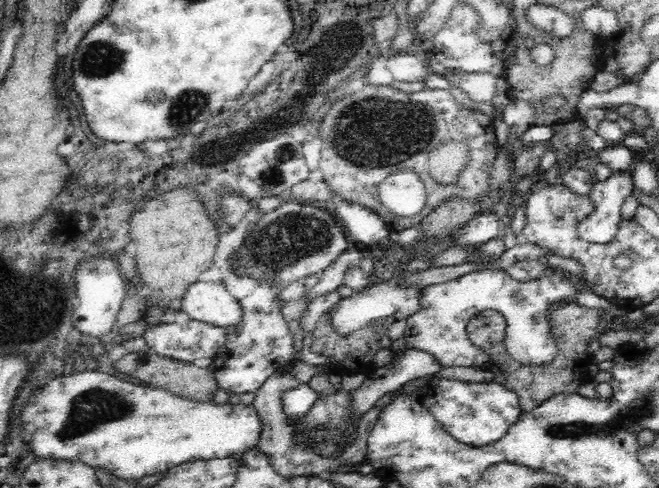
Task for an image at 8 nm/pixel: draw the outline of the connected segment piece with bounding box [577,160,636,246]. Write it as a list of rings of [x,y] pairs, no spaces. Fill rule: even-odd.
[[[633,160],[629,171],[612,174],[604,182],[596,184],[590,194],[590,199],[594,199],[594,212],[577,226],[577,233],[582,239],[599,246],[612,240],[619,227],[622,203],[635,190],[634,172],[636,161]]]

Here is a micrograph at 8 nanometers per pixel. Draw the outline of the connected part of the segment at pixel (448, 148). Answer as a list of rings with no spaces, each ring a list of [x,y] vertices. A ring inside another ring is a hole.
[[[458,141],[440,143],[427,153],[426,159],[426,169],[435,183],[455,183],[468,166],[470,146]]]

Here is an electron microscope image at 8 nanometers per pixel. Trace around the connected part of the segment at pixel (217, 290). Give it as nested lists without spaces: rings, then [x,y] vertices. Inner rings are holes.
[[[196,281],[186,290],[181,309],[191,319],[226,329],[240,324],[244,316],[240,302],[222,282]]]

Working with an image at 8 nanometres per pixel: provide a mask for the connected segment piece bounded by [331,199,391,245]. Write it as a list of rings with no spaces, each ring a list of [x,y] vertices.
[[[339,199],[331,210],[357,241],[370,245],[388,238],[391,234],[388,223],[369,208]]]

